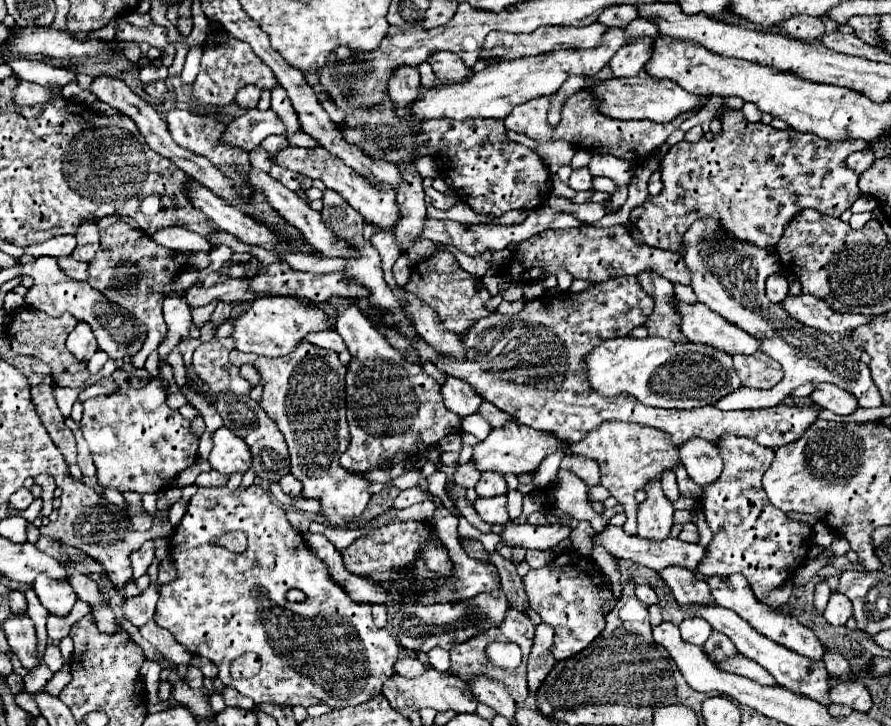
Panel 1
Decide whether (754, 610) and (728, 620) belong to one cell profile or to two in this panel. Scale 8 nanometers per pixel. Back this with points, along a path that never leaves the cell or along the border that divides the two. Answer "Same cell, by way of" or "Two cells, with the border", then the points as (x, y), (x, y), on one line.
Two cells, with the border (714, 604), (733, 610), (759, 634), (792, 650)

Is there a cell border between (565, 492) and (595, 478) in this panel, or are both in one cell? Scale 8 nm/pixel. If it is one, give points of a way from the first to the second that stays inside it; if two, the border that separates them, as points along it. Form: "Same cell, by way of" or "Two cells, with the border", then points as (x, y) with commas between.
Two cells, with the border (560, 469), (572, 472), (575, 476), (577, 476), (577, 478), (583, 480), (583, 482), (585, 482), (585, 484), (590, 488)

